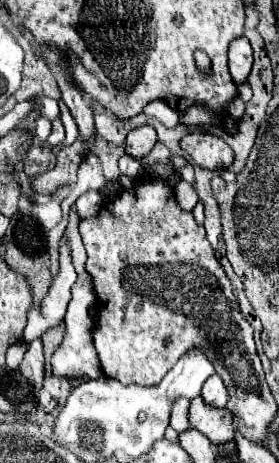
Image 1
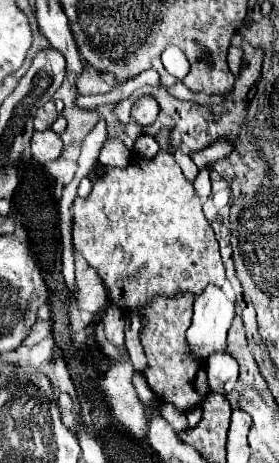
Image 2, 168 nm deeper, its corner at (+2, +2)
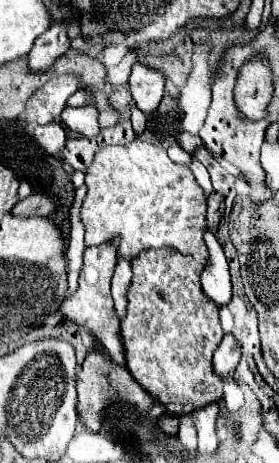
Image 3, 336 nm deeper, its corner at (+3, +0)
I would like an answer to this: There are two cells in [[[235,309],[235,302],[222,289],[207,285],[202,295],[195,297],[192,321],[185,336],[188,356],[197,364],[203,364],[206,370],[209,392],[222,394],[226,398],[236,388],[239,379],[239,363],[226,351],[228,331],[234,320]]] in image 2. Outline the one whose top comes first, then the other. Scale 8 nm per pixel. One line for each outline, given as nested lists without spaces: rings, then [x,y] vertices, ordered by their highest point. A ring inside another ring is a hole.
[[[207,285],[200,297],[193,302],[193,317],[186,333],[188,356],[197,364],[205,364],[211,354],[227,350],[228,331],[235,316],[235,302],[225,292],[214,285]]]
[[[220,351],[211,354],[203,366],[206,370],[209,392],[229,398],[239,379],[239,363],[236,358],[227,351]]]

